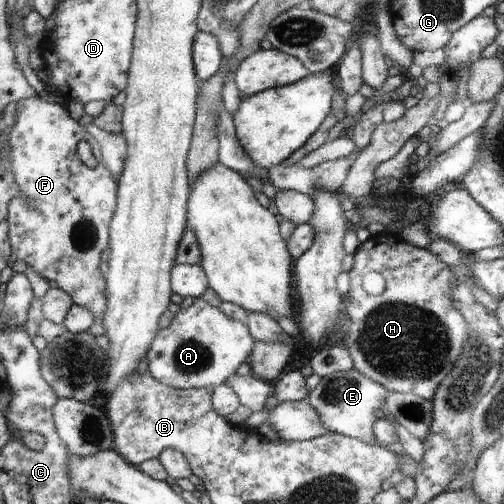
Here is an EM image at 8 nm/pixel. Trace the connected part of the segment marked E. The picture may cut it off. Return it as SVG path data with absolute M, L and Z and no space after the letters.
M358 370L339 371L322 377L316 388L310 392L306 401L320 412L322 424L328 426L331 433L360 440L364 444L374 445L375 411L382 407L387 391L370 378L366 378Z

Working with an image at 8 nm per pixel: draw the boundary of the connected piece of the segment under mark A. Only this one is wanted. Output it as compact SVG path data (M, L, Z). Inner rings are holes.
M199 297L190 308L180 308L167 328L158 330L147 353L148 372L172 388L213 391L238 373L254 344L246 324L226 316L219 307L212 307Z

